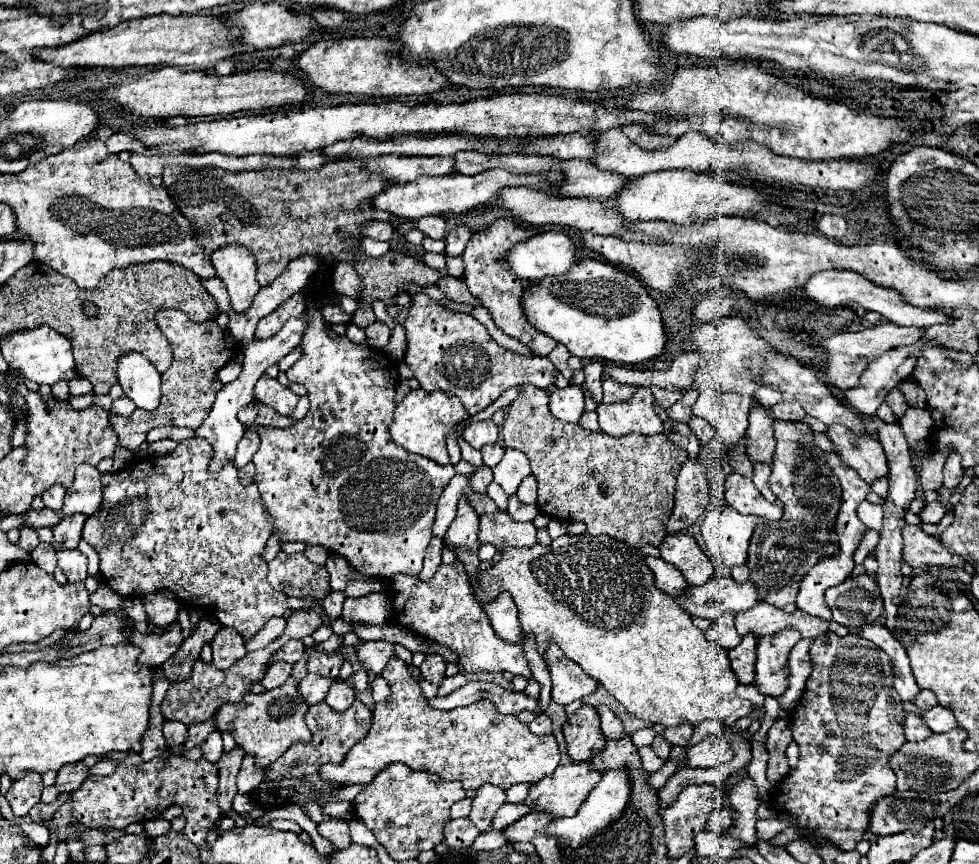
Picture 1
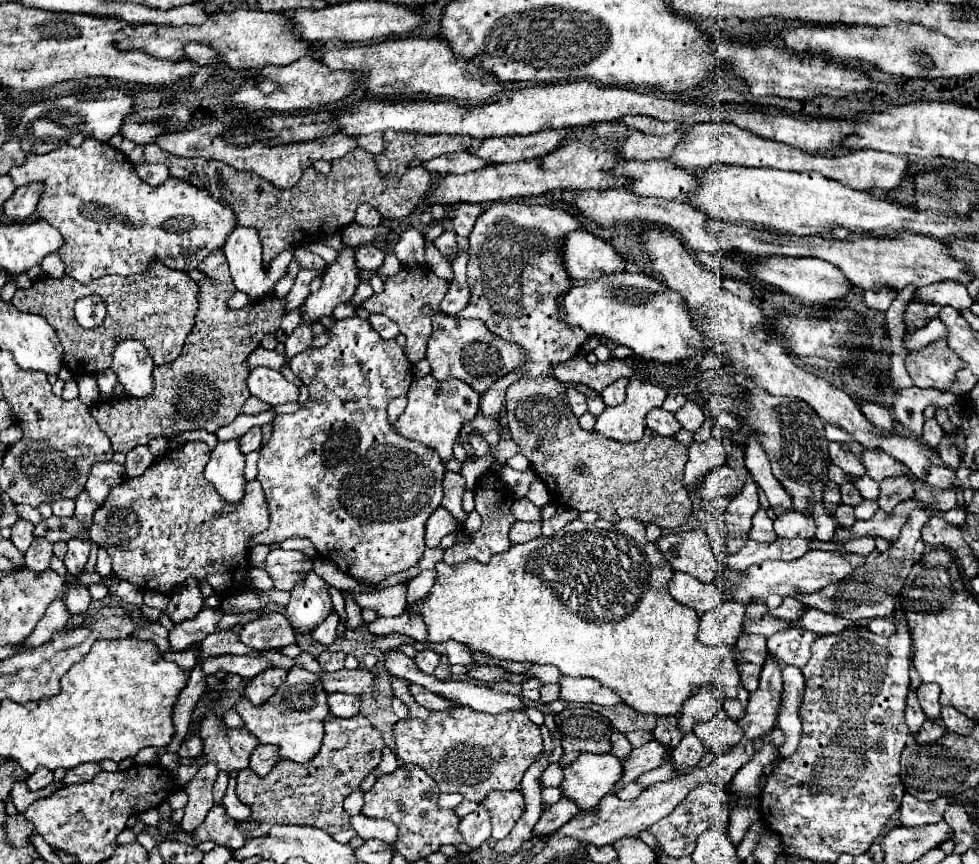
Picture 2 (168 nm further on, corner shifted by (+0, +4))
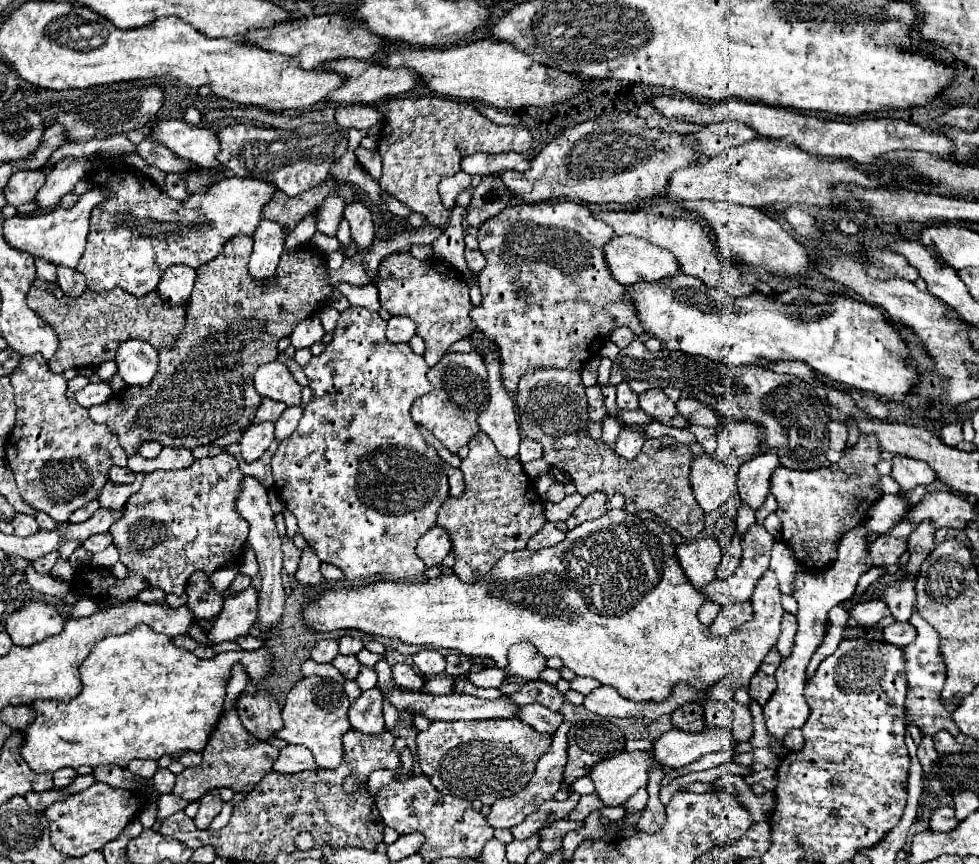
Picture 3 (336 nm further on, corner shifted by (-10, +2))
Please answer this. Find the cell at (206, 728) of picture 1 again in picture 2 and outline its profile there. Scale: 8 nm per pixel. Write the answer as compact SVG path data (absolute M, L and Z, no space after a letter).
M194 734L182 742L178 756L180 758L196 758L196 756L200 756L200 752L202 752L202 738L198 734Z

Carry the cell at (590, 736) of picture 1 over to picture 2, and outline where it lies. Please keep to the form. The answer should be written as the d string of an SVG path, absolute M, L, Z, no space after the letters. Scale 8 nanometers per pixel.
M566 708L554 716L556 726L562 734L564 756L558 762L562 768L570 766L576 756L590 752L590 754L608 754L612 724L602 714L590 708Z

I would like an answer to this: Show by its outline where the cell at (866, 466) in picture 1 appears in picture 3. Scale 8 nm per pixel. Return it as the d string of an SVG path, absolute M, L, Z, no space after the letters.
M896 454L892 458L890 476L900 484L902 490L912 490L918 484L930 484L936 478L936 472L932 472L932 468L926 462Z

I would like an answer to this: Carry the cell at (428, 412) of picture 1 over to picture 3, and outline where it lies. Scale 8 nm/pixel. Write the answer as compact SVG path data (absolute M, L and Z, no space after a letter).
M448 354L444 356L436 366L430 368L428 372L428 380L432 384L432 392L420 396L412 408L410 408L410 414L412 414L412 420L416 424L422 424L426 426L452 454L456 454L462 446L466 446L470 442L470 438L480 430L478 428L478 414L488 406L488 372L486 372L486 366L482 362L482 358L478 354Z

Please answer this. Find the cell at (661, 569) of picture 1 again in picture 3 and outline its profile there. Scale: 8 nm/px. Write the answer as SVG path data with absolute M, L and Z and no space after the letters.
M754 524L744 536L742 536L742 546L744 546L744 554L742 554L742 564L738 566L736 574L726 578L724 582L710 582L708 586L704 586L700 592L708 602L718 604L720 608L730 606L730 604L742 604L742 602L750 602L754 588L758 584L758 580L764 576L764 572L768 570L768 562L770 562L770 552L774 546L774 538L766 532L766 528L762 524Z

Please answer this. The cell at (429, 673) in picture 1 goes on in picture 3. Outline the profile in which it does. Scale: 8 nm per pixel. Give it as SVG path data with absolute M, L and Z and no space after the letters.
M420 650L414 654L414 664L422 676L436 676L444 672L446 658L438 650Z

